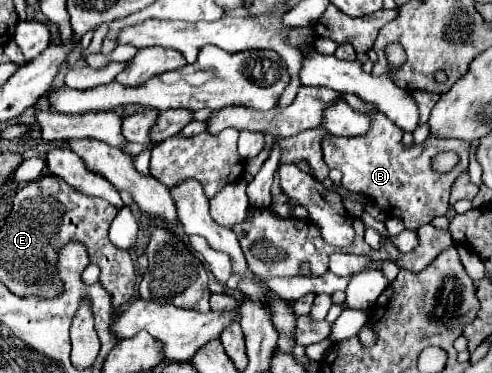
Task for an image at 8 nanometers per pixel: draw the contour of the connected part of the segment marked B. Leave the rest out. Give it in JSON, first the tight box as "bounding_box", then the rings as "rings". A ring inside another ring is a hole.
{"bounding_box":[322,112,470,230],"rings":[[[368,112],[368,118],[370,130],[362,136],[338,137],[326,134],[322,138],[324,162],[328,168],[338,168],[342,172],[342,188],[364,194],[386,216],[400,218],[408,230],[418,230],[420,226],[430,224],[436,216],[444,216],[448,212],[448,196],[454,180],[468,170],[470,142],[430,136],[422,146],[414,144],[412,148],[404,148],[400,128],[382,116],[382,112]],[[444,150],[458,152],[460,166],[448,174],[438,174],[430,168],[430,160]]]}

